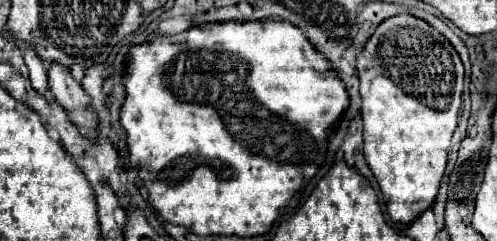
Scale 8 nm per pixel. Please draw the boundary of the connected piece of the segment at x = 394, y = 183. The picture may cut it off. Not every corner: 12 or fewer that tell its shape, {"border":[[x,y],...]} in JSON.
{"border":[[415,16],[357,58],[363,154],[393,222],[435,204],[463,64]]}

